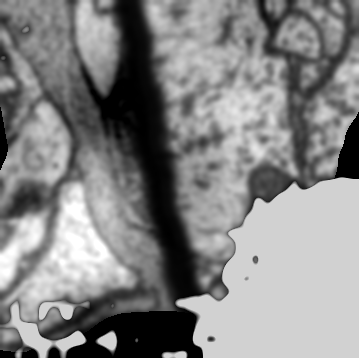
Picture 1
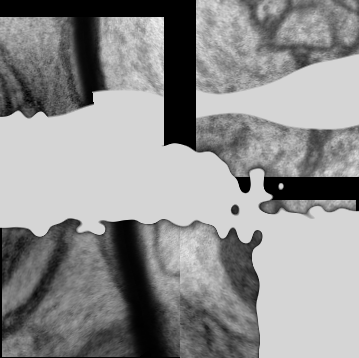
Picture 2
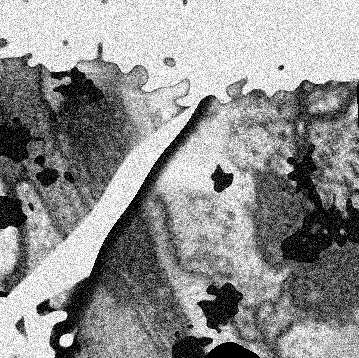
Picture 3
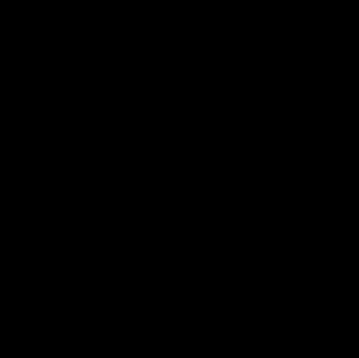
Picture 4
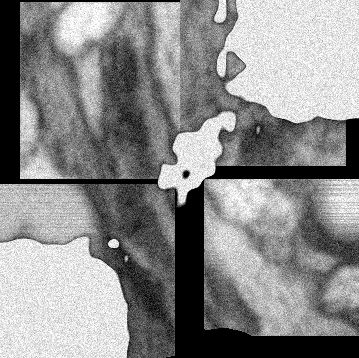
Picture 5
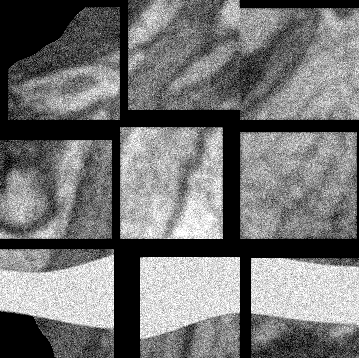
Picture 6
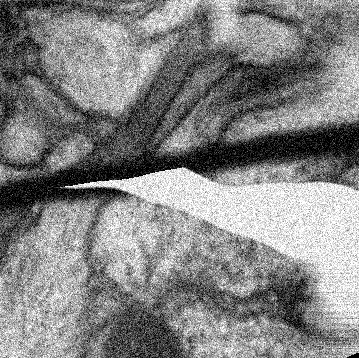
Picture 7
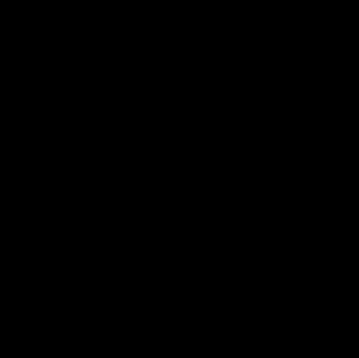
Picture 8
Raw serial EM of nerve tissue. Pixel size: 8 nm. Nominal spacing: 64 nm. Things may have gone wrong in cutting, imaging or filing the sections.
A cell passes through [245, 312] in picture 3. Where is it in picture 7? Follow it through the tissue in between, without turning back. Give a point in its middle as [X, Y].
[103, 309]

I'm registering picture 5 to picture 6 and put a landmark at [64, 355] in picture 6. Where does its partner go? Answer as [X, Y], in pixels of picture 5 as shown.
[142, 327]

